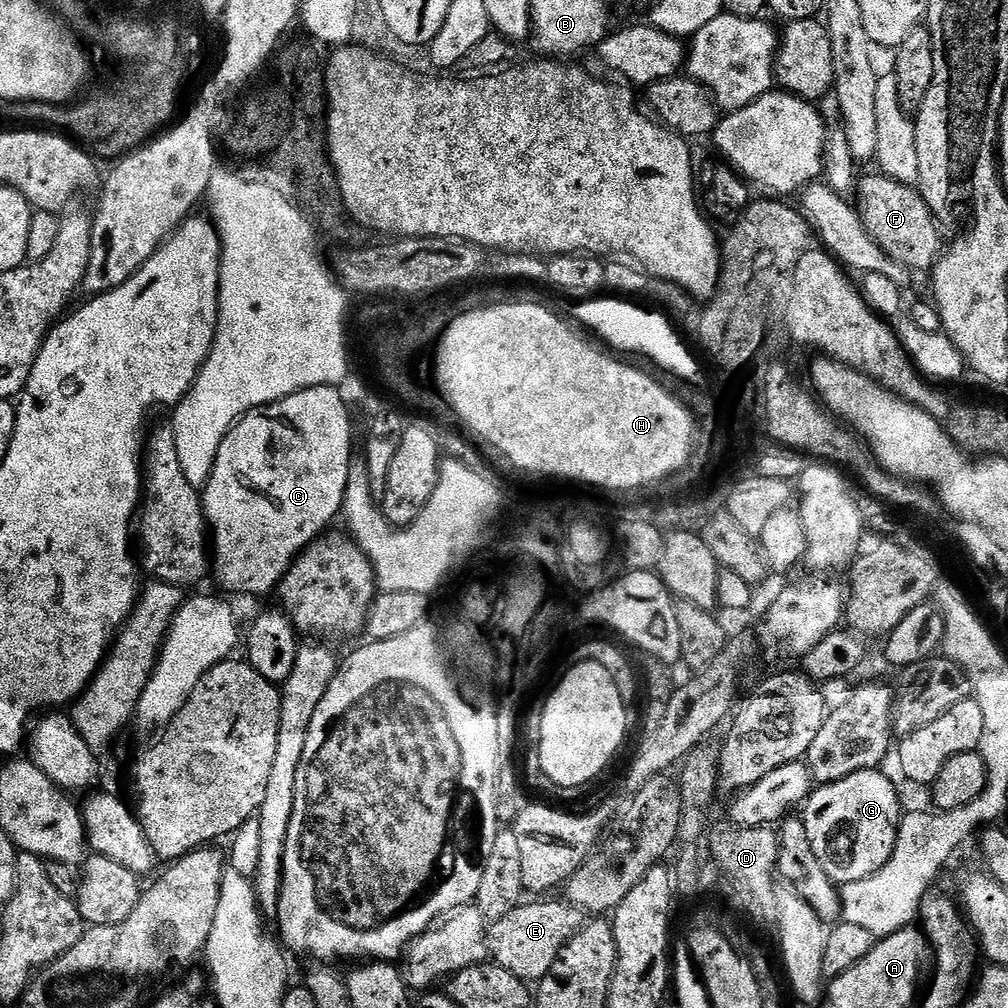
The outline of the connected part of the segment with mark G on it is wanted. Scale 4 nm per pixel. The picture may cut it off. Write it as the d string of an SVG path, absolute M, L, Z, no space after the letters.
M867 768L833 784L819 785L802 805L804 811L802 819L810 846L818 862L821 863L822 870L836 886L870 878L870 874L882 870L882 866L890 862L890 854L894 854L902 809L900 809L900 796L896 793L891 778L883 776L882 773L883 771Z

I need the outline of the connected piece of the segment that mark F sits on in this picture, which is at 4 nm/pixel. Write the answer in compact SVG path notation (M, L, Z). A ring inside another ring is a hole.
M883 174L868 177L861 175L858 180L860 196L859 214L864 228L874 243L910 270L931 269L942 255L940 228L923 195L913 185L894 181Z

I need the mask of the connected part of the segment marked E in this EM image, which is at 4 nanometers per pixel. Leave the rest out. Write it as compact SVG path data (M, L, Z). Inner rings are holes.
M544 900L541 904L524 902L495 921L490 928L491 959L520 980L525 982L543 980L551 972L554 962L560 959L560 951L564 949L564 945L586 923L585 913L575 904L560 900Z

